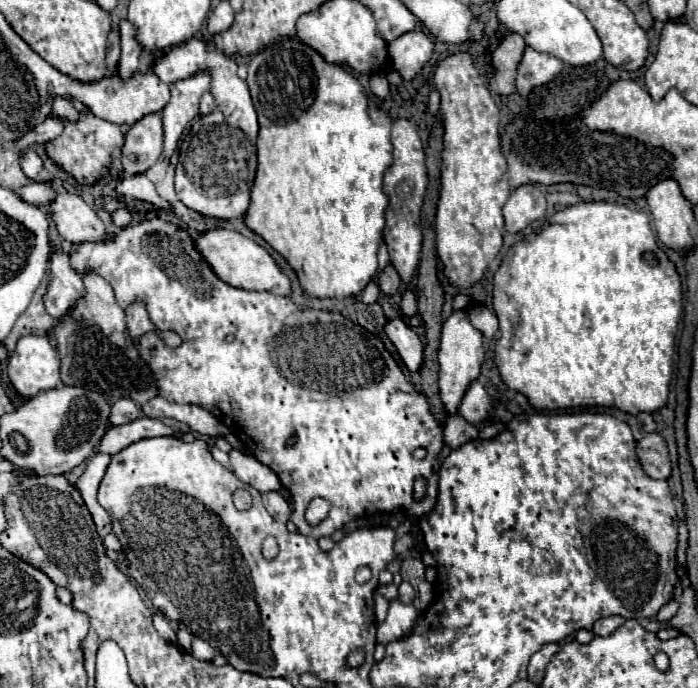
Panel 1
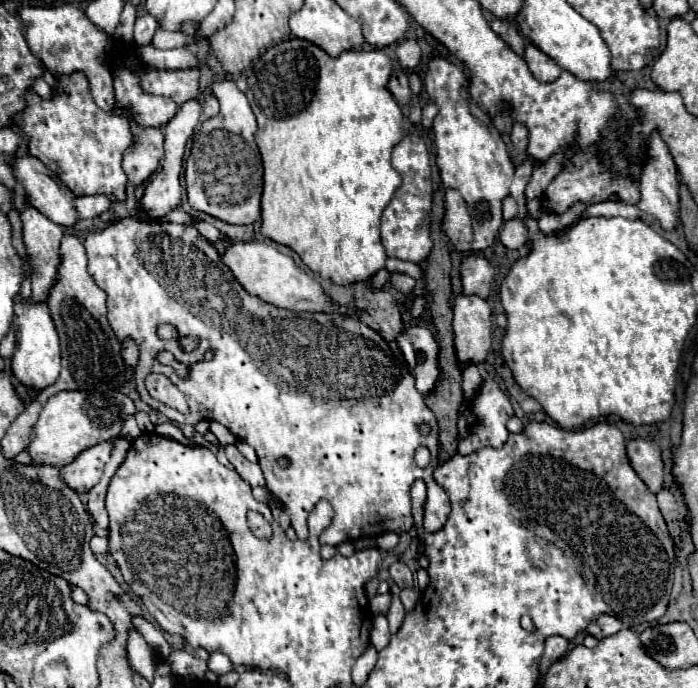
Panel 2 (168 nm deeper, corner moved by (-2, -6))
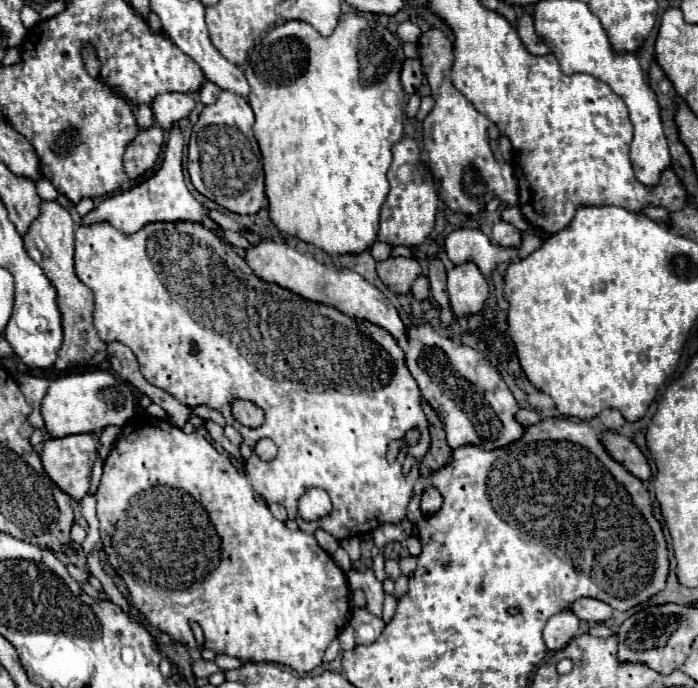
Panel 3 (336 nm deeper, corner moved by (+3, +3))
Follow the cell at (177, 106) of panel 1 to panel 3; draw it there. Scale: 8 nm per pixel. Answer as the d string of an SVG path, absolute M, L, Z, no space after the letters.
M173 127L171 137L167 141L167 149L165 149L165 161L159 167L159 171L147 181L143 181L139 187L105 197L93 211L81 217L81 225L93 225L93 223L107 221L123 233L135 233L143 225L155 223L155 221L169 221L169 223L191 221L191 223L203 223L207 229L223 237L223 229L209 217L207 207L201 201L197 201L195 195L187 189L181 165L183 165L183 135L177 127Z

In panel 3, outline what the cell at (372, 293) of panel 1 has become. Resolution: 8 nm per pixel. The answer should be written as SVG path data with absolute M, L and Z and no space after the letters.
M375 241L373 247L371 247L371 253L373 253L373 257L375 257L377 261L385 261L385 259L391 255L391 251L393 251L393 245L383 243L383 241Z

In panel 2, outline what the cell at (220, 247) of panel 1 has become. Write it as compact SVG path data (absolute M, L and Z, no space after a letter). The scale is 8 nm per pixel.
M232 242L226 246L222 254L222 262L232 270L236 280L242 284L242 288L262 298L264 302L270 302L280 308L288 310L308 310L308 312L340 312L350 314L348 308L334 306L328 296L322 292L320 284L316 284L302 268L294 264L294 260L276 248L264 244L264 242Z

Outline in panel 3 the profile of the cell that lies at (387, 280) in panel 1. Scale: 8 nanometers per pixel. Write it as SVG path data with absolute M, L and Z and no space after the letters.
M389 257L387 261L377 263L377 275L381 283L393 293L409 293L415 277L421 275L421 265L417 259Z

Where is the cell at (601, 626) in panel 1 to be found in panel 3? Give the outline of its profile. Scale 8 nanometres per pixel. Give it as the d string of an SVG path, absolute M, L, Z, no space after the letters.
M581 597L581 599L577 599L577 601L571 605L571 611L573 611L579 619L589 621L589 623L603 623L603 621L607 621L607 619L611 617L611 613L613 613L613 609L611 609L607 603L603 603L603 601L599 601L599 599L591 599L591 597Z

